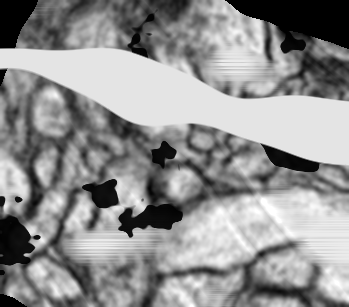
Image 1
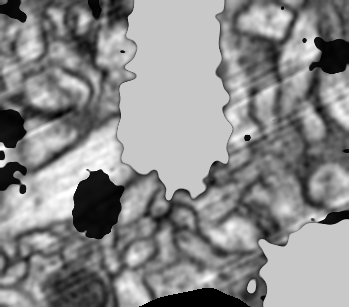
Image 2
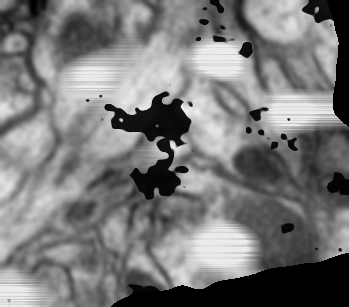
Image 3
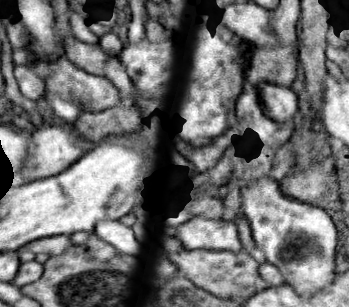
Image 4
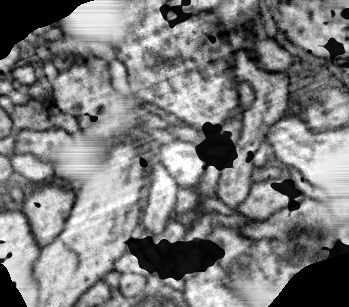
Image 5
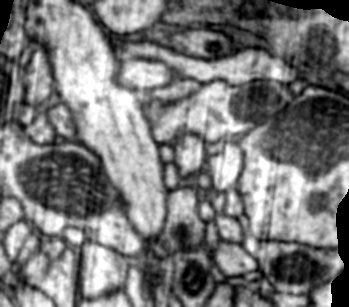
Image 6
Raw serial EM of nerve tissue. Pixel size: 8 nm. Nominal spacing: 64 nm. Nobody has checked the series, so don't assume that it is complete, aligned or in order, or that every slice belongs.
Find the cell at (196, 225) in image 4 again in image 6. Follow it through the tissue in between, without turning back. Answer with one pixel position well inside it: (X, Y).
(225, 168)

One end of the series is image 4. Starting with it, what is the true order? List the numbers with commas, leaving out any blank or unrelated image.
4, 5, 2, 1, 3, 6

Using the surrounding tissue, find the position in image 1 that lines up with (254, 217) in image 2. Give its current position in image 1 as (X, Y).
(131, 129)

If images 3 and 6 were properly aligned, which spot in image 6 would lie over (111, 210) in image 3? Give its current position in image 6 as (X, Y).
(207, 250)

